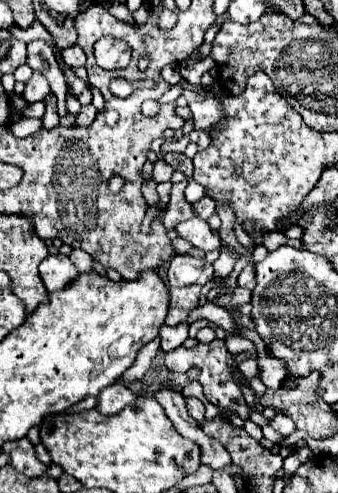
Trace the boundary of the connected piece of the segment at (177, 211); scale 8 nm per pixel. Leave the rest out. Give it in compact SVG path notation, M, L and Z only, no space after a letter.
M186 179L172 185L170 207L168 207L166 217L164 217L164 227L166 227L166 229L174 229L182 219L188 219L188 217L194 215L192 203L188 203L184 196L184 190L187 185L188 180Z

